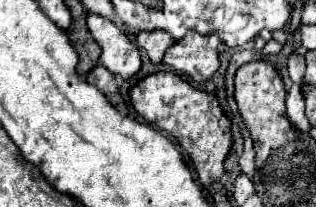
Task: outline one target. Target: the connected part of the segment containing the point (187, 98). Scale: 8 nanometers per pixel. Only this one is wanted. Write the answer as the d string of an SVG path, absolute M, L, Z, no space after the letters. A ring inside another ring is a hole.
M152 73L140 79L130 89L130 101L141 117L152 125L162 127L172 135L182 149L190 155L200 183L218 183L224 173L224 157L230 151L230 119L224 115L216 95L194 89L190 83L182 81L176 73Z

